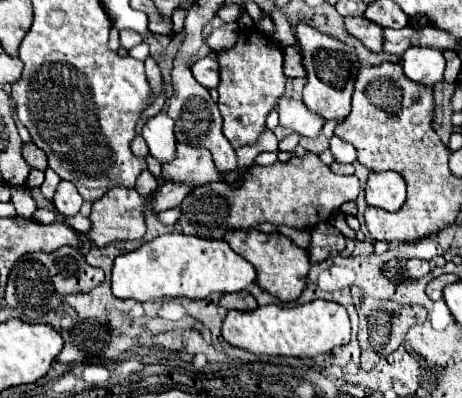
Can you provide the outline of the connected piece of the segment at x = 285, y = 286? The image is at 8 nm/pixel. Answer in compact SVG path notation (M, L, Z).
M250 228L250 230L230 230L224 240L230 244L230 248L236 254L240 254L252 266L256 266L258 286L262 286L266 292L270 292L278 300L294 302L302 294L302 290L306 288L310 258L308 258L308 252L304 248L296 246L290 238L276 234L276 232L270 236L270 234L258 232L256 228Z

